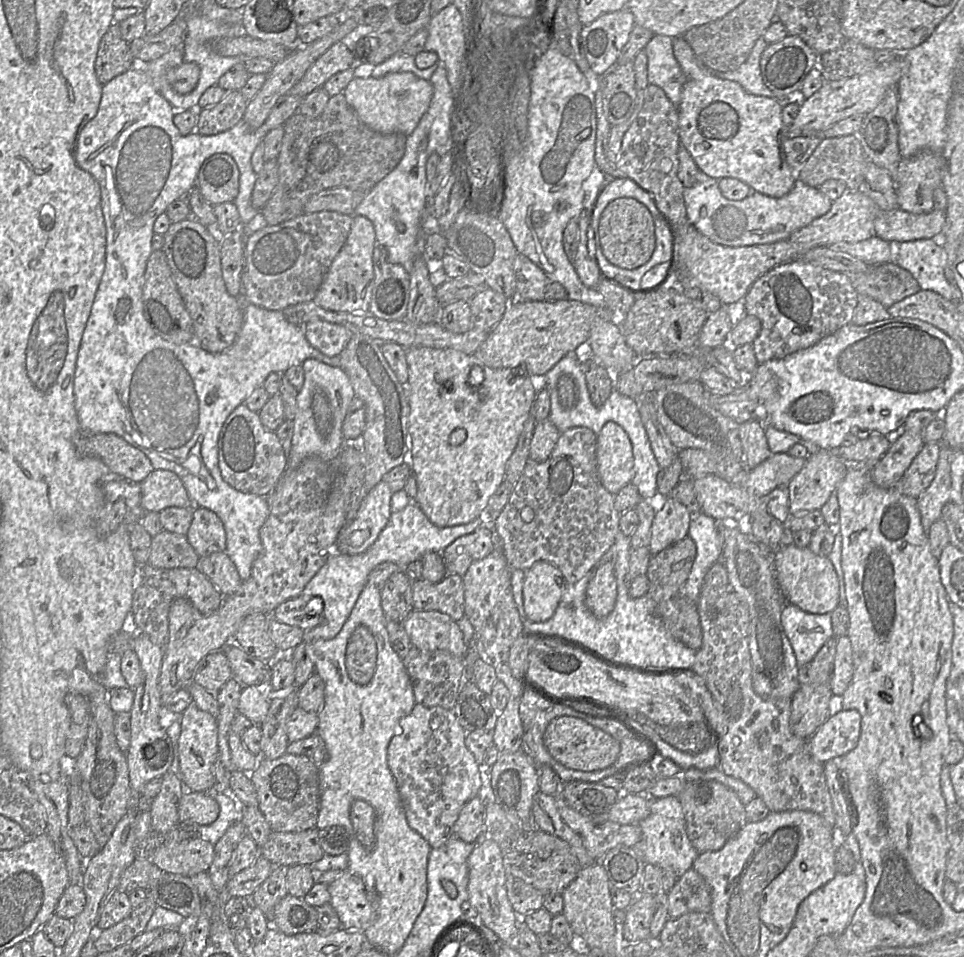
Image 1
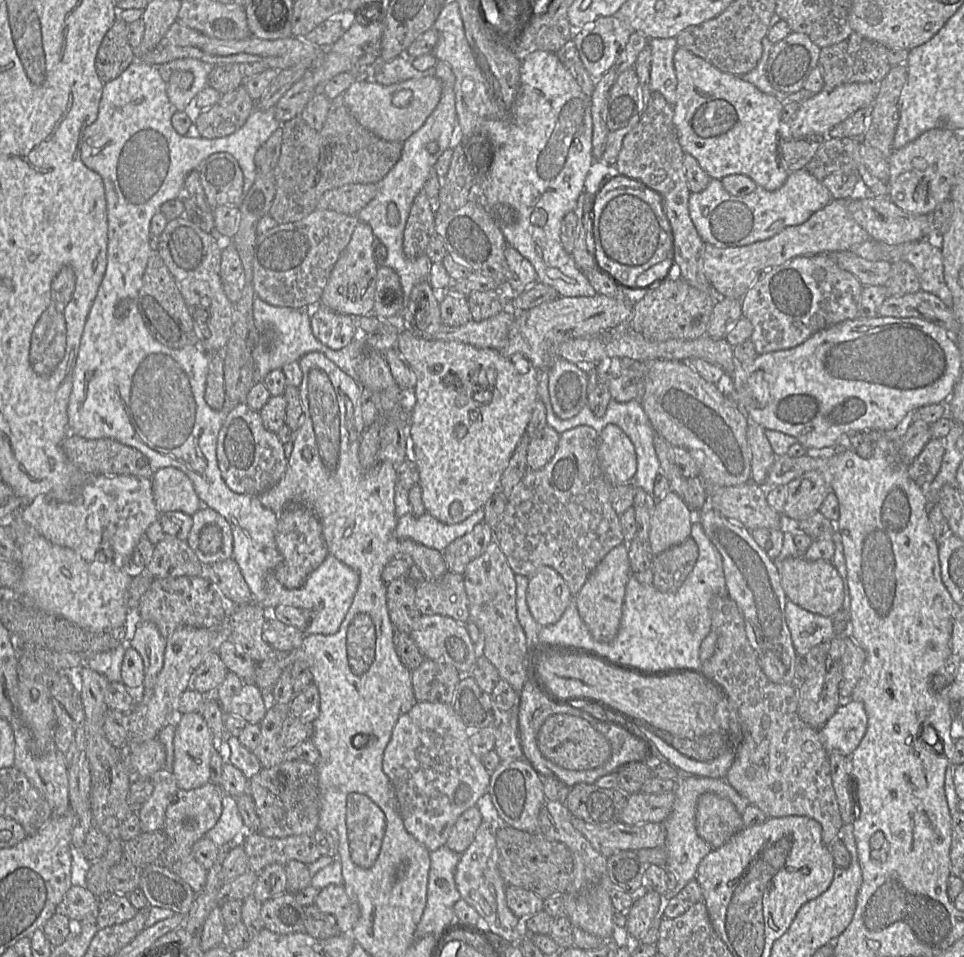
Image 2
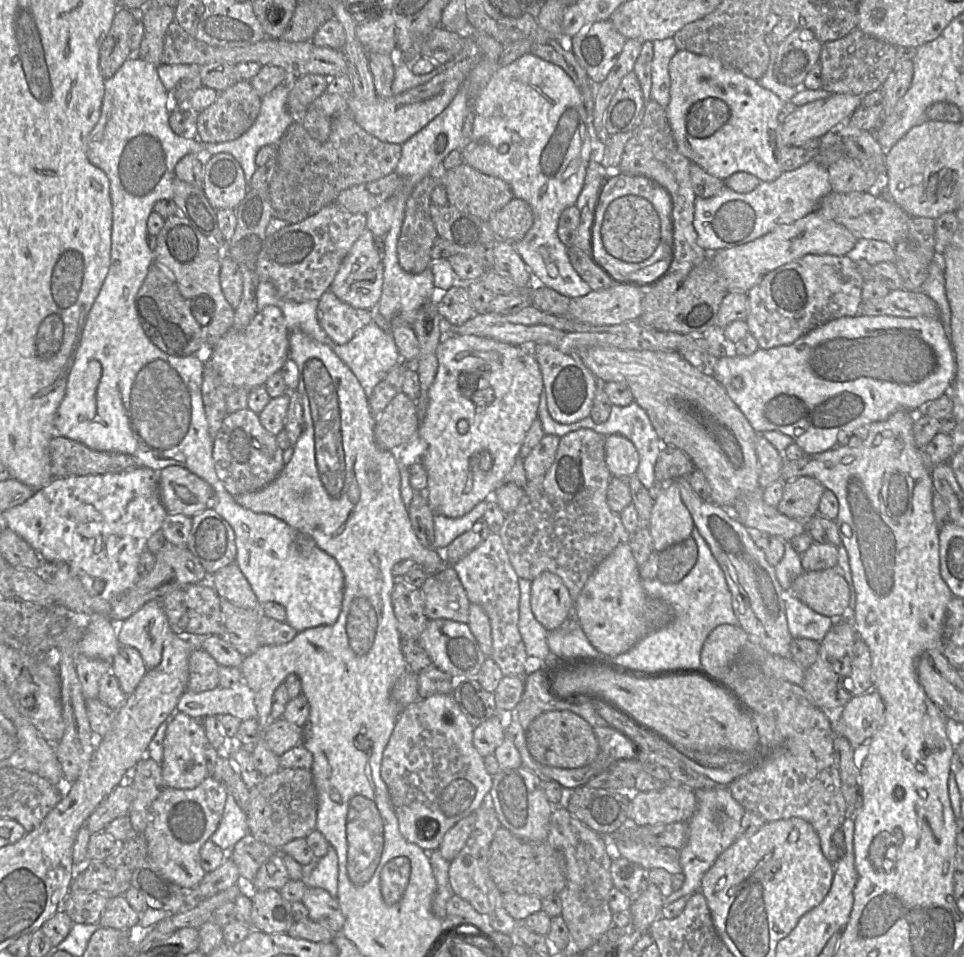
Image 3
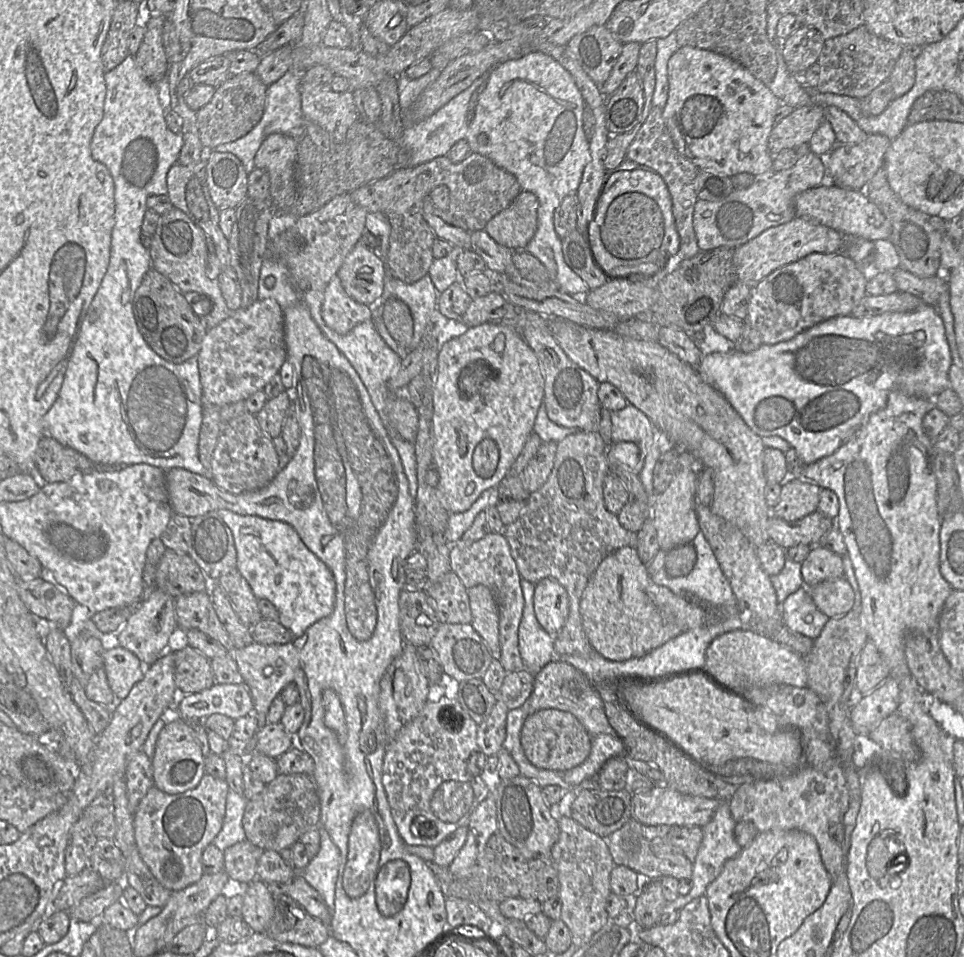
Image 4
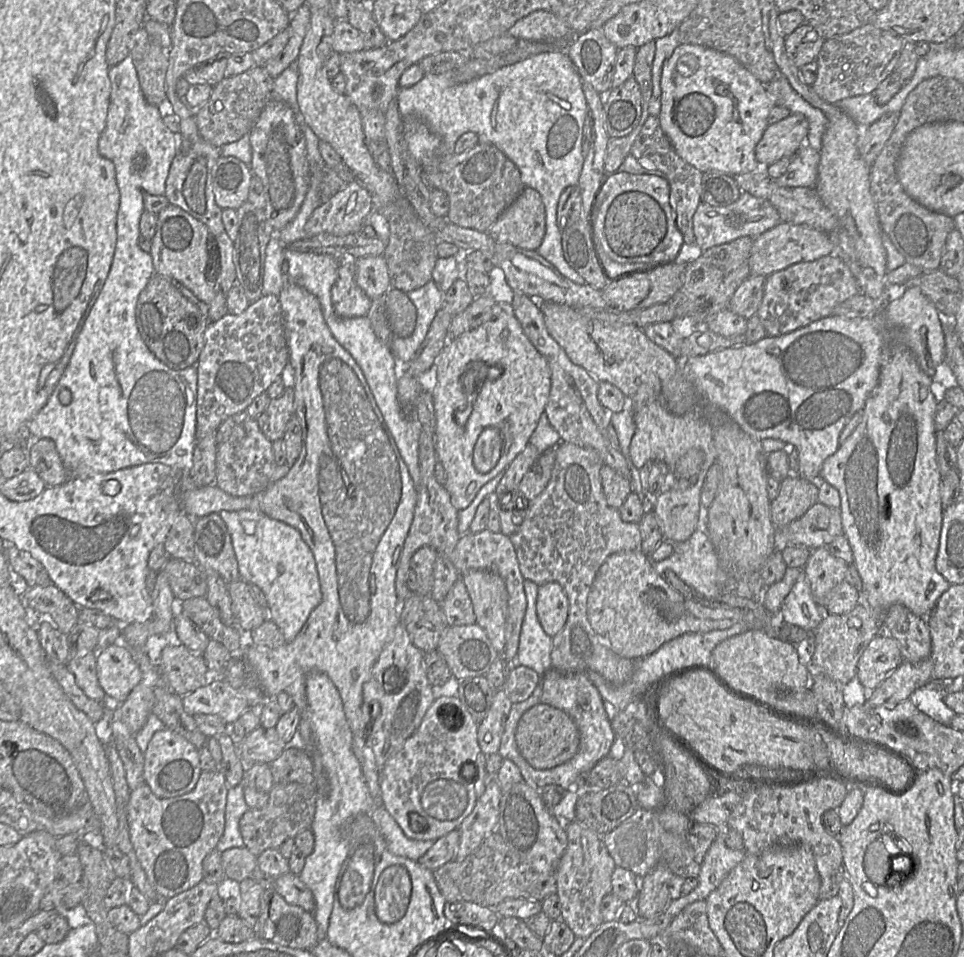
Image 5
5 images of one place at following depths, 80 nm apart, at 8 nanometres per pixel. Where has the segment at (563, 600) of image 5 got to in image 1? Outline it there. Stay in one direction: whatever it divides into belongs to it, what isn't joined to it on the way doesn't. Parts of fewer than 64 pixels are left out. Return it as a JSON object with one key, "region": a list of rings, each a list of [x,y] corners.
{"region":[[[540,560],[525,570],[523,583],[523,607],[527,619],[532,622],[549,620],[557,609],[566,580],[552,563]]]}

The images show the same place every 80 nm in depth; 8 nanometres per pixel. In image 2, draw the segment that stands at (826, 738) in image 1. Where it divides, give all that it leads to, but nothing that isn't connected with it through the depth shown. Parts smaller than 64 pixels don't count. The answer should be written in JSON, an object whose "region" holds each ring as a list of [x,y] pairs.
{"region":[[[845,699],[846,704],[839,706],[836,713],[819,729],[821,741],[828,754],[841,754],[851,757],[867,731],[868,717],[862,702]]]}

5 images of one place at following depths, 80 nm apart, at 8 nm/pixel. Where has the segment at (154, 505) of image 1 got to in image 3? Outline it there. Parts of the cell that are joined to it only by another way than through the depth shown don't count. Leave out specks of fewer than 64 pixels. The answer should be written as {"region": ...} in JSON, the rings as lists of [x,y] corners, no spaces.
{"region":[[[172,465],[158,472],[159,491],[167,513],[189,517],[211,506],[211,486],[184,467]]]}

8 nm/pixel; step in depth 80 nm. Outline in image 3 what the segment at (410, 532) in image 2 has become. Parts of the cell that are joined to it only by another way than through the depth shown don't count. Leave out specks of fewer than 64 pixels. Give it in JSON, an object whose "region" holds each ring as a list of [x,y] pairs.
{"region":[[[483,500],[460,518],[449,518],[435,513],[433,548],[444,551],[454,539],[470,530],[474,523],[483,517],[487,505],[488,501]]]}

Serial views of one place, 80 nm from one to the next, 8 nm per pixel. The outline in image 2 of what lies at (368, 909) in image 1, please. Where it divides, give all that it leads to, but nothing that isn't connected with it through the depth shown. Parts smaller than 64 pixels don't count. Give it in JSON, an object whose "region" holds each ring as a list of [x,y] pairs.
{"region":[[[330,884],[321,889],[314,905],[321,912],[335,917],[339,933],[342,934],[350,934],[359,919],[359,905],[348,895],[342,884]]]}

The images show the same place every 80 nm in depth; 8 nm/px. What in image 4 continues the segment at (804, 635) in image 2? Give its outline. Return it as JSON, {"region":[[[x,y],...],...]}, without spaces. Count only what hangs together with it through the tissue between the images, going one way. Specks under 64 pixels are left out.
{"region":[[[805,585],[785,599],[780,606],[780,616],[790,630],[813,640],[819,637],[829,620],[816,607],[809,588]]]}

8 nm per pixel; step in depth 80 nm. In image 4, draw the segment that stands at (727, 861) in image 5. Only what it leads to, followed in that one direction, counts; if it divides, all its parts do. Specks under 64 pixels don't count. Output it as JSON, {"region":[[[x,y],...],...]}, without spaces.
{"region":[[[722,801],[711,821],[702,827],[703,839],[699,847],[692,870],[692,888],[686,895],[679,895],[674,901],[668,902],[663,912],[680,911],[686,904],[705,895],[707,886],[721,873],[724,864],[736,857],[742,850],[734,837],[736,822],[732,817],[729,801]]]}

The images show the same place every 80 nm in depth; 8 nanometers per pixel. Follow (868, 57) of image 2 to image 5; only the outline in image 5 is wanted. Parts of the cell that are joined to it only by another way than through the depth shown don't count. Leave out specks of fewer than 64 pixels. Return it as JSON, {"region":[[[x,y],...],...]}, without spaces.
{"region":[[[874,24],[826,39],[816,59],[817,78],[811,87],[821,99],[831,104],[848,97],[873,94],[879,84],[894,72],[903,44],[900,37]]]}

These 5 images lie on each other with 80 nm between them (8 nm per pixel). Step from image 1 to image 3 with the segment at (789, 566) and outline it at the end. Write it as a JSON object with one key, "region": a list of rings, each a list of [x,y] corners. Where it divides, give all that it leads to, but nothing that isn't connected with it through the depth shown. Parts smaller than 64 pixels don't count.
{"region":[[[837,568],[803,572],[792,583],[789,594],[818,614],[840,619],[850,603],[850,589]]]}

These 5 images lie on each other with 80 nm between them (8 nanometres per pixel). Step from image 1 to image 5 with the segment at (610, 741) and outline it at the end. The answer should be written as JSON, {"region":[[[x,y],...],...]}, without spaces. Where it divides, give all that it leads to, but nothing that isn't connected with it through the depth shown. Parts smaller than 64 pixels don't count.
{"region":[[[539,703],[521,716],[515,740],[521,755],[533,768],[548,770],[567,762],[577,753],[579,732],[574,721],[564,711]]]}

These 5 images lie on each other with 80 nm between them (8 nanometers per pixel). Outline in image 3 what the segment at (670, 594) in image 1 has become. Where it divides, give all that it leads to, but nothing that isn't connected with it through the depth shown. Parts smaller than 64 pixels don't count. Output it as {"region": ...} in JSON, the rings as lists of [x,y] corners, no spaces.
{"region":[[[694,538],[672,545],[659,554],[657,579],[663,584],[680,582],[698,559],[698,547]]]}

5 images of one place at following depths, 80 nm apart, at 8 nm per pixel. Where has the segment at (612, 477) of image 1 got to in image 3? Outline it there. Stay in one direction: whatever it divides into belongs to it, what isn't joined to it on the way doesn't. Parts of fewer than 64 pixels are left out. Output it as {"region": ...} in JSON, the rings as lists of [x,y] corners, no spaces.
{"region":[[[612,434],[605,437],[605,460],[611,476],[627,479],[638,469],[639,453],[629,439]]]}

